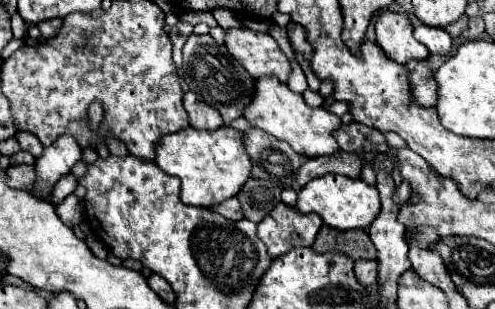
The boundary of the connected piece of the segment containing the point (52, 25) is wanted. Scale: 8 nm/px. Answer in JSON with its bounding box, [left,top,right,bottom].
[36,19,62,39]

